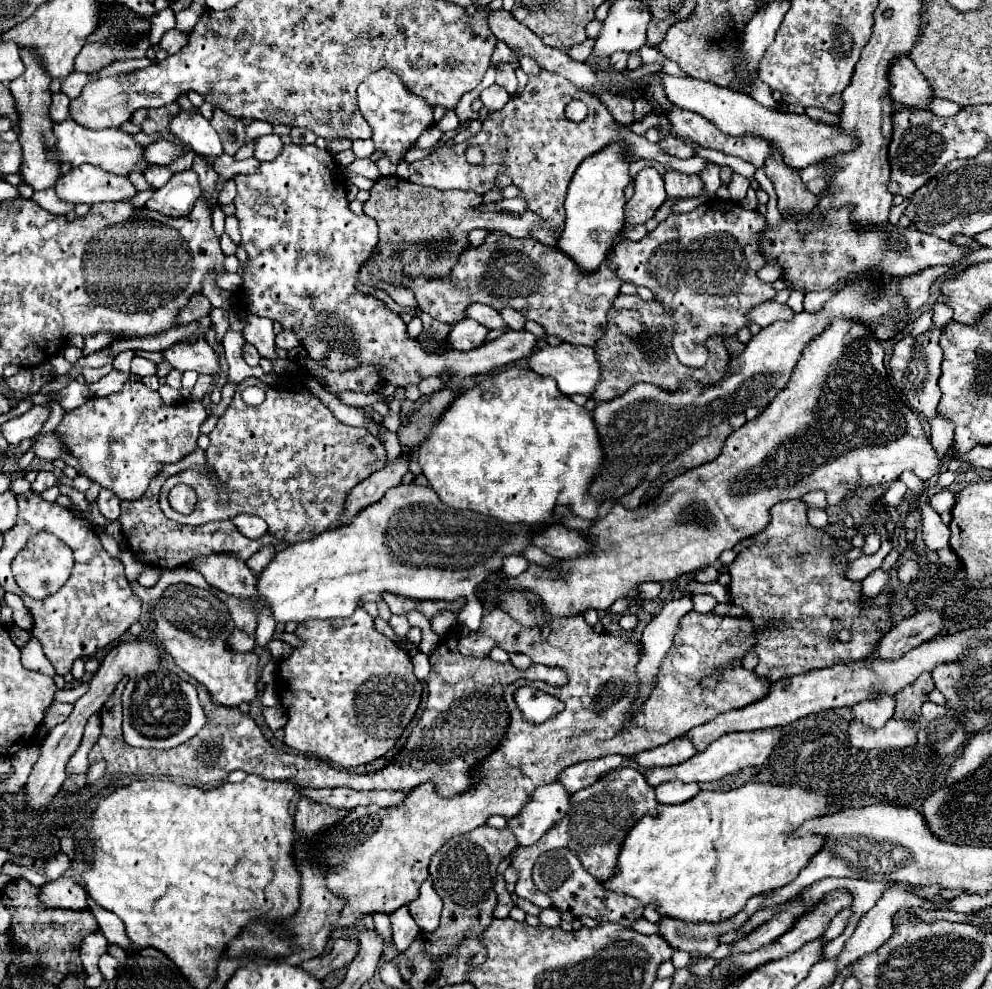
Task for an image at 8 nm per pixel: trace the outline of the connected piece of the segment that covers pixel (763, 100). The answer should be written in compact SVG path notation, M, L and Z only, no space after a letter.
M754 73L756 75L756 81L754 81L754 87L748 91L756 101L760 101L760 105L764 105L764 107L770 107L770 109L778 109L780 105L772 99L772 91L758 79L758 73Z

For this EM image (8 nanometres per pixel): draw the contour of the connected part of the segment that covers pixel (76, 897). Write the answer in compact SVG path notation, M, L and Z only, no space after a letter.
M60 877L40 887L40 903L60 909L86 909L86 891L72 877Z

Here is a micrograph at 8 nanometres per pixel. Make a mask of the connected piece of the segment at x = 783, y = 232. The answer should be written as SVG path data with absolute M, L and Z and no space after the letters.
M818 205L802 221L792 221L792 217L782 217L774 227L766 225L760 239L760 253L766 263L776 263L784 269L784 281L788 289L802 293L820 291L836 287L840 281L852 273L862 273L866 269L882 269L888 275L912 275L918 269L934 265L952 265L970 249L940 241L928 233L918 231L914 225L902 227L886 223L886 227L856 227L850 219L852 205L842 209L822 211Z

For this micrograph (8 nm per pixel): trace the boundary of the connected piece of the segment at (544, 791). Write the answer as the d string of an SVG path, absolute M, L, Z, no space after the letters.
M560 783L538 787L518 815L508 819L508 829L520 845L534 845L568 809L568 793Z

